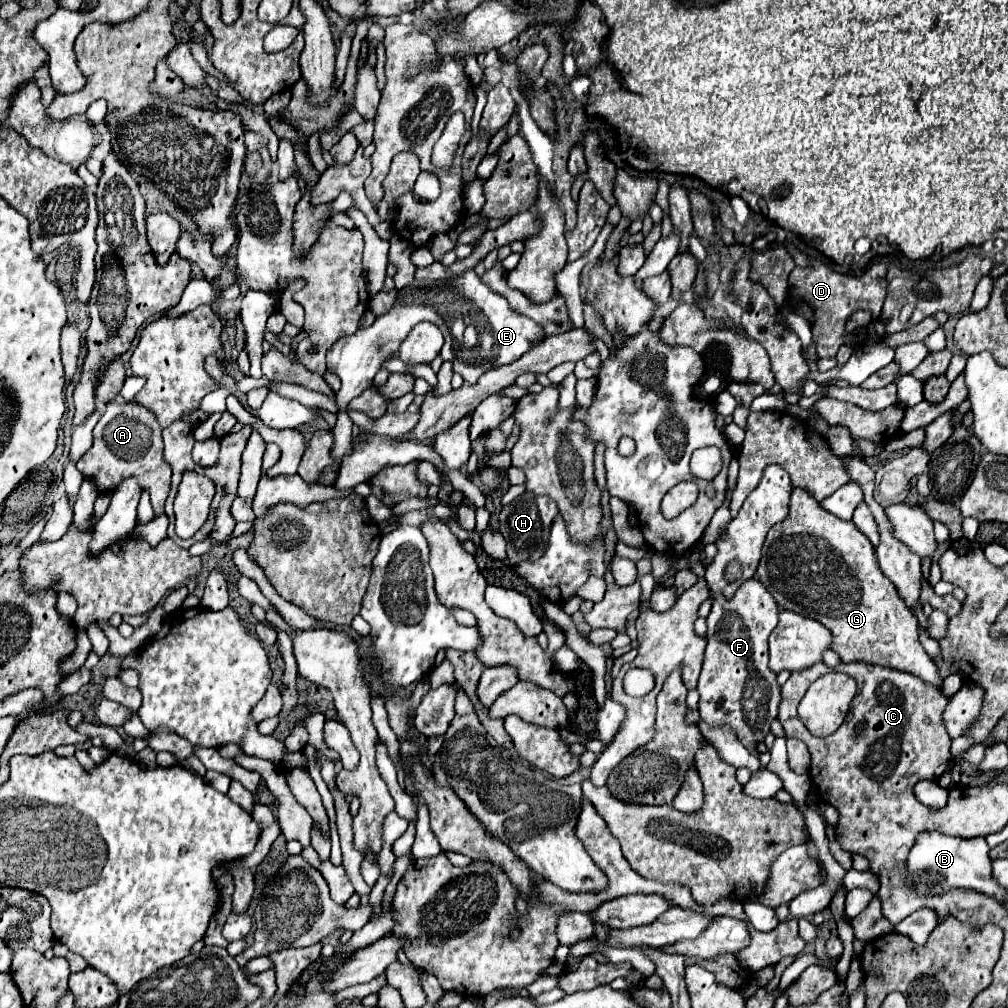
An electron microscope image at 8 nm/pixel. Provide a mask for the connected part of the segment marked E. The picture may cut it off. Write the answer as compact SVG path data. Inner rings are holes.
M468 270L460 274L460 280L446 282L442 286L432 286L432 288L406 286L398 290L396 298L398 300L394 302L394 306L388 312L380 314L372 326L360 328L356 334L336 340L336 344L332 344L332 348L326 354L328 370L336 374L342 382L342 388L336 394L336 406L338 406L336 418L338 420L332 428L332 436L334 436L334 446L330 452L332 462L342 462L354 450L354 436L352 436L354 424L348 416L350 400L360 395L364 388L372 386L372 378L376 376L376 372L382 370L384 362L388 362L394 352L398 352L400 344L406 340L408 332L418 322L428 320L442 330L444 346L442 346L440 356L444 360L450 360L454 364L454 372L462 374L466 382L476 382L478 376L484 374L484 370L488 372L490 368L504 366L504 364L518 360L524 352L528 352L532 346L536 346L544 338L542 328L538 324L534 324L526 316L520 316L516 310L512 310L508 302L504 300L504 296L492 292L486 284L482 284L482 280L476 276L474 270ZM456 320L458 322L462 320L462 324L458 324L460 326L458 336L454 332ZM468 328L476 330L476 336L470 340L470 346L464 336Z

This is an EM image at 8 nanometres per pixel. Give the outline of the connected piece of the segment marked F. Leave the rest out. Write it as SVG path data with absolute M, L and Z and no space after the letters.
M752 578L746 580L734 596L716 596L716 600L712 600L712 610L706 622L708 646L702 664L702 674L698 680L700 718L712 726L728 724L736 728L736 734L744 746L756 746L756 742L760 742L770 730L770 722L776 718L780 704L780 686L776 684L776 674L768 668L768 636L778 624L778 604L768 594L764 584Z

